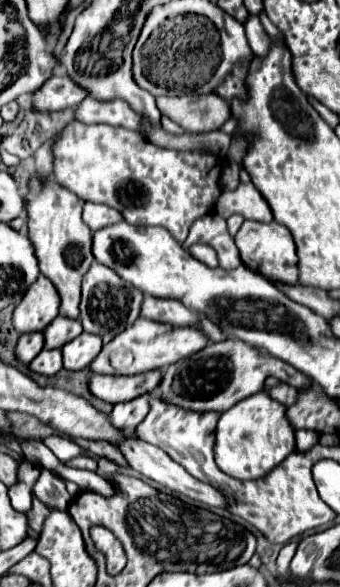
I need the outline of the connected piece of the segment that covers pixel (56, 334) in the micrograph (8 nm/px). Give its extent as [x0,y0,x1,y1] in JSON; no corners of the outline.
[44,316,82,350]

